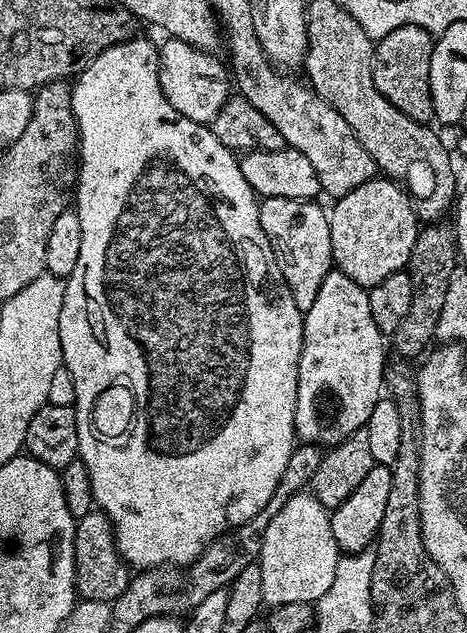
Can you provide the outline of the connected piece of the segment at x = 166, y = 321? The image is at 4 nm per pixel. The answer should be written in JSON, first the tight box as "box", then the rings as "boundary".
{"box":[60,39,303,570],"boundary":[[[131,39],[108,47],[97,59],[77,74],[70,91],[70,110],[74,113],[74,122],[78,125],[78,149],[80,160],[78,167],[78,184],[76,186],[76,212],[80,219],[80,259],[76,259],[76,267],[69,277],[65,278],[66,290],[64,303],[60,311],[60,347],[62,348],[62,364],[72,375],[72,383],[76,383],[76,399],[74,400],[74,414],[78,428],[78,457],[88,467],[88,475],[92,479],[92,495],[94,504],[105,513],[114,524],[114,538],[118,544],[118,553],[127,565],[135,570],[156,569],[159,567],[188,567],[205,551],[218,537],[237,530],[252,515],[256,515],[272,499],[284,471],[288,467],[288,459],[296,448],[296,434],[294,432],[294,416],[296,415],[296,391],[298,390],[298,351],[300,348],[300,320],[303,313],[296,307],[296,299],[292,299],[292,291],[280,273],[277,266],[276,255],[269,243],[268,235],[261,229],[259,211],[259,198],[254,189],[244,179],[238,166],[239,158],[235,150],[224,147],[220,139],[210,130],[209,125],[201,125],[176,111],[172,103],[164,95],[160,87],[158,74],[159,46],[150,41]]]}

